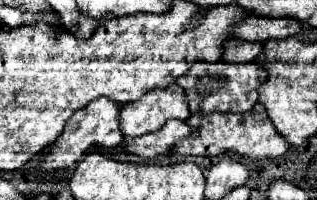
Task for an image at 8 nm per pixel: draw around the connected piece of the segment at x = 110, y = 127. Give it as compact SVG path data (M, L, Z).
M106 96L94 100L90 106L78 110L72 118L70 124L66 124L66 128L62 130L62 136L58 136L58 140L52 144L50 152L46 156L40 158L40 174L54 174L58 170L68 170L72 168L82 154L86 154L86 150L90 150L92 146L104 146L104 148L114 148L122 142L122 132L120 132L120 122L118 122L118 110L120 106L114 104L112 100L106 100Z

